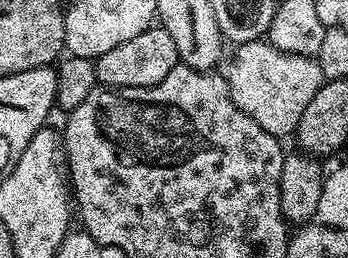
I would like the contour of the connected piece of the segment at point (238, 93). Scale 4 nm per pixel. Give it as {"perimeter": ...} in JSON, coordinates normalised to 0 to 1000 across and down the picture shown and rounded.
{"perimeter":[[[761,151],[713,159],[681,174],[672,194],[652,264],[652,310],[675,415],[733,461],[756,508],[790,535],[819,539],[828,516],[830,527],[851,519],[882,399],[905,384],[905,353],[917,353],[917,337],[937,318],[908,233],[802,198]]]}

